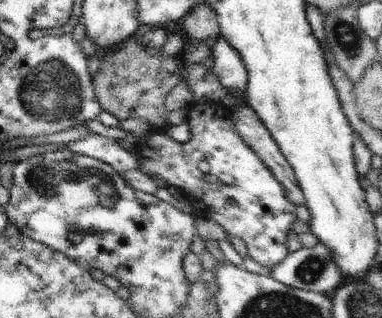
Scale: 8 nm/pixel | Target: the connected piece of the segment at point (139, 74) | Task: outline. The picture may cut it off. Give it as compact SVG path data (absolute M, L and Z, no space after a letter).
M129 37L121 46L103 53L99 71L92 78L96 99L105 112L115 118L140 118L155 124L160 129L168 126L164 102L167 95L184 78L184 69L178 58L165 57L162 54L149 56L137 37Z

